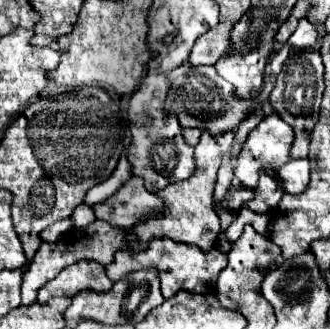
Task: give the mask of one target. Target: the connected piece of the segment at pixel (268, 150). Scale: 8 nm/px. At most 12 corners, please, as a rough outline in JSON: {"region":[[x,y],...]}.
{"region":[[277,113],[247,135],[237,181],[257,187],[289,161],[293,129]]}

